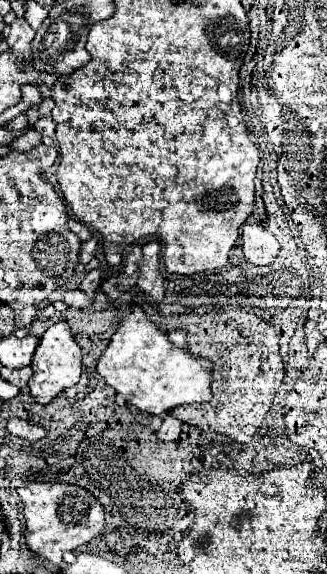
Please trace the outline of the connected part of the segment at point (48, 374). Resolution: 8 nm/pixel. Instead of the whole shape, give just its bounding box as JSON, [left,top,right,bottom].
[28,321,82,405]

